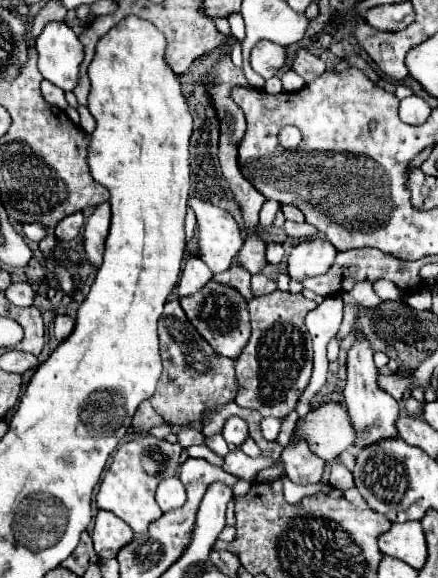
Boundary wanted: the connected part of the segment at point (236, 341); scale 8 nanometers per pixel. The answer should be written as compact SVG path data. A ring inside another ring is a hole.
M209 281L199 293L189 297L179 297L181 307L193 327L205 337L205 341L223 357L235 359L251 335L249 315L247 315L247 301L229 285L221 285L215 281Z

